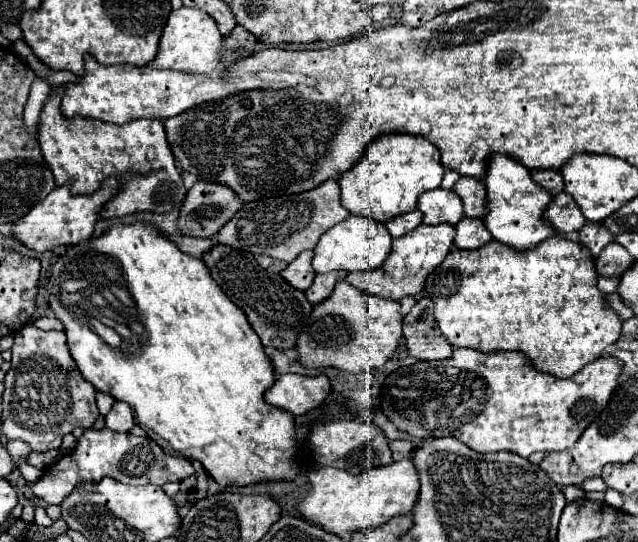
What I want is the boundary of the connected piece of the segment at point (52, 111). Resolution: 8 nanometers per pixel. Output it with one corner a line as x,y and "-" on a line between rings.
62,86
52,88
38,120
38,142
58,186
72,180
72,194
92,194
104,178
120,176
120,196
114,196
100,212
100,216
106,218
142,210
170,212
174,206
184,202
186,188
174,164
174,156
166,142
164,126
160,120
132,120
118,126
82,116
66,118
60,112
62,94

